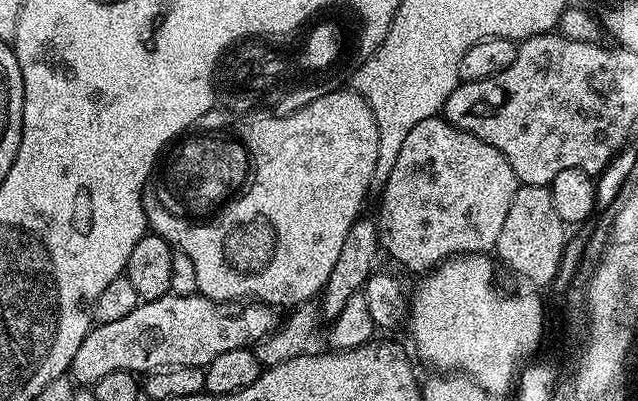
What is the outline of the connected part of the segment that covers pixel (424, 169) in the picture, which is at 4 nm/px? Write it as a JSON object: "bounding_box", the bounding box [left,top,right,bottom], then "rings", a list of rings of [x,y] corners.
{"bounding_box":[375,117,518,272],"rings":[[[444,117],[419,120],[407,140],[403,140],[403,148],[395,156],[395,168],[391,168],[391,176],[387,176],[387,184],[379,192],[381,203],[375,225],[380,249],[384,253],[386,250],[399,265],[420,272],[427,272],[452,256],[492,251],[518,185],[511,164],[507,164],[499,148],[491,148],[479,136],[460,130]]]}

